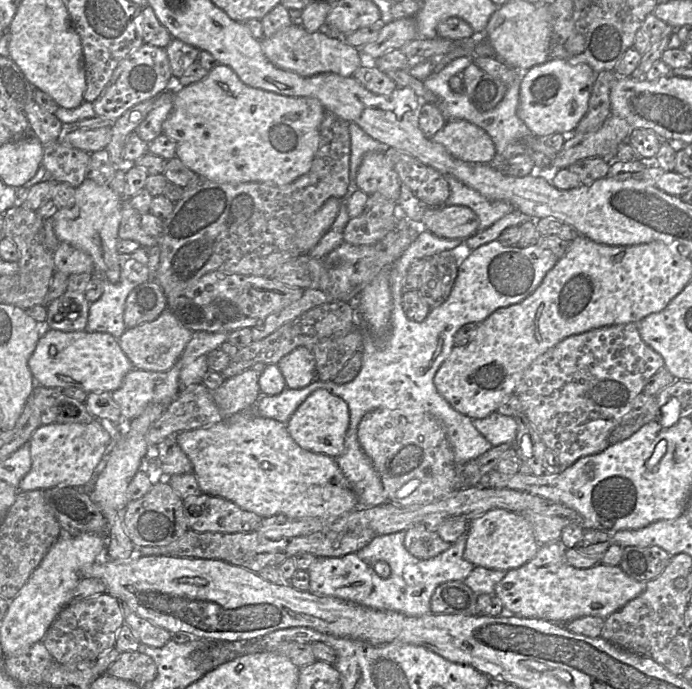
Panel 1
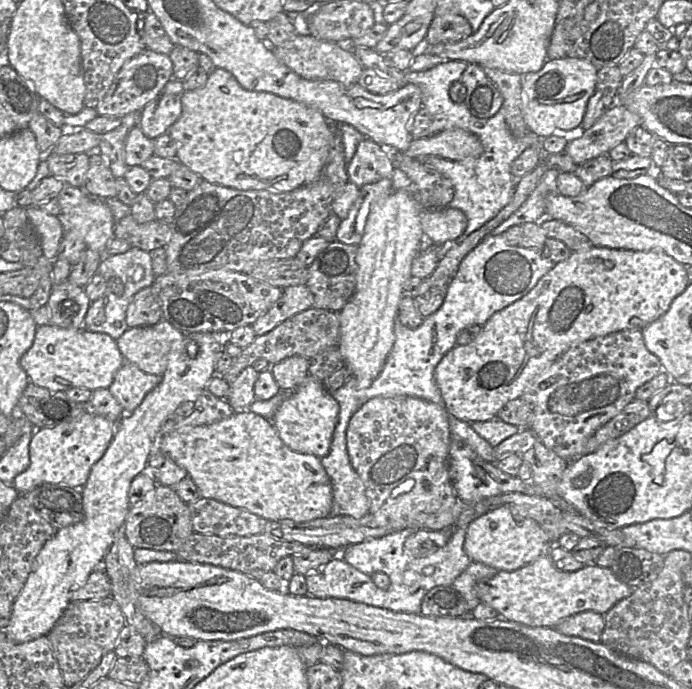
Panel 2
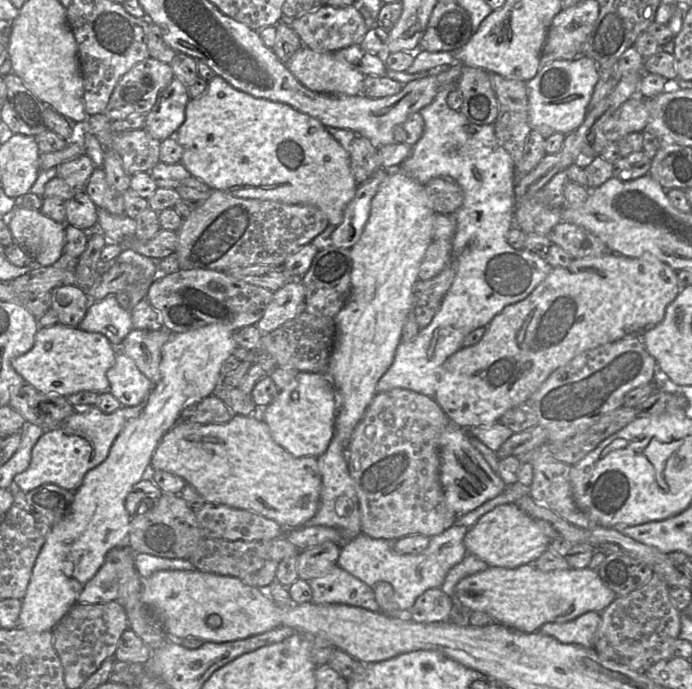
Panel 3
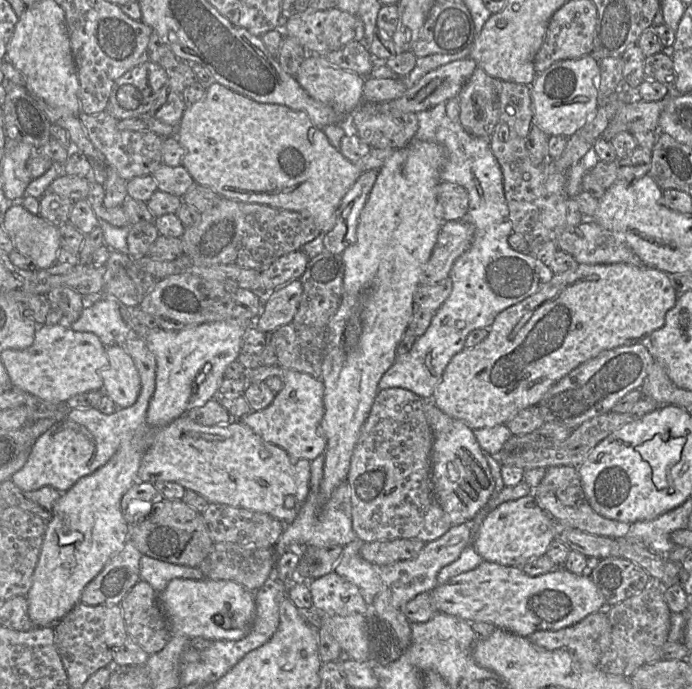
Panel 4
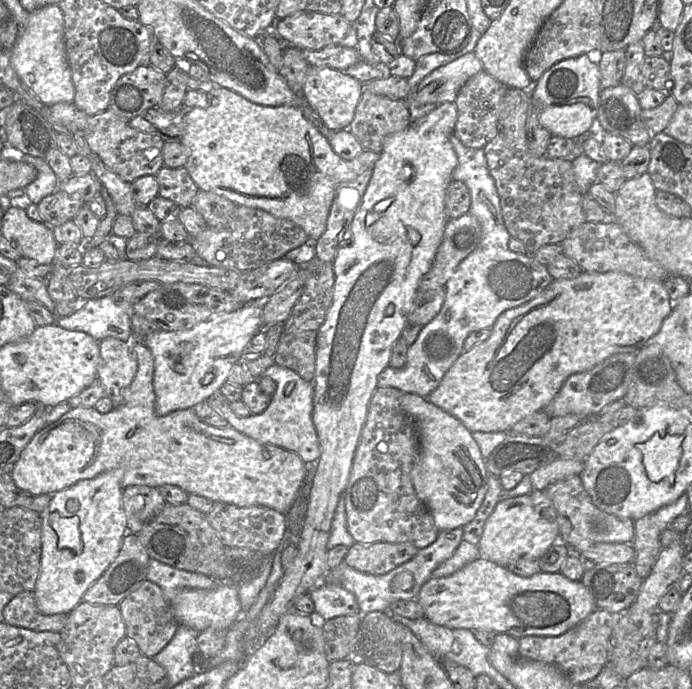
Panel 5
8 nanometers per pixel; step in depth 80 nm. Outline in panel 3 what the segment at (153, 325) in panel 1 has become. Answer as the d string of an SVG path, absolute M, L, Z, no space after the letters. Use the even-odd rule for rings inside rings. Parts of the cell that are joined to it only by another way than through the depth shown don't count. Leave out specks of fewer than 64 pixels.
M165 326L155 331L132 329L116 348L131 358L138 369L156 384L160 377L162 347L172 334Z

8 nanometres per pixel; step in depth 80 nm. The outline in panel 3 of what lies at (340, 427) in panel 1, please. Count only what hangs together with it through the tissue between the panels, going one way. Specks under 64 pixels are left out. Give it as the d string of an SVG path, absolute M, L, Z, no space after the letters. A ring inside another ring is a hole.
M299 372L290 385L261 412L273 440L294 457L321 456L335 435L337 405L334 387L326 374Z

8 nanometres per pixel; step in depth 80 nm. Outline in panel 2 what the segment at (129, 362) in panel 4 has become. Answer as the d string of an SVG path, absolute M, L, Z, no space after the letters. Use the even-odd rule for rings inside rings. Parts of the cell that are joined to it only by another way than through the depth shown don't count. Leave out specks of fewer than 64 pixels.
M124 362L115 373L108 389L122 406L124 415L124 413L132 413L144 397L160 383L161 379L161 376L147 374L136 365Z

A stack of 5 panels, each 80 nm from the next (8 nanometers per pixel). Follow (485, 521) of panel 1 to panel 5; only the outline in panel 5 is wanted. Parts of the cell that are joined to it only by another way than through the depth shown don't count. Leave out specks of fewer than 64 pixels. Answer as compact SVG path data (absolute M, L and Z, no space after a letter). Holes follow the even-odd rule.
M533 489L530 493L511 498L500 499L485 522L481 539L478 543L480 557L499 566L507 567L517 560L537 560L559 540L556 510L544 491Z

